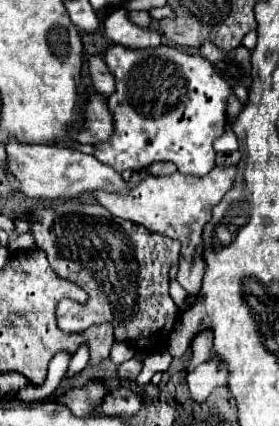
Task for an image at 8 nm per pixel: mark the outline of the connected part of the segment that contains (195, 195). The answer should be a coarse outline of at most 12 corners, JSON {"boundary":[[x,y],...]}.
{"boundary":[[236,168],[148,176],[94,192],[114,216],[182,244],[184,306],[200,292],[202,230]]}

